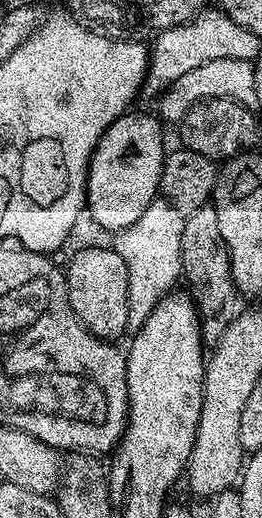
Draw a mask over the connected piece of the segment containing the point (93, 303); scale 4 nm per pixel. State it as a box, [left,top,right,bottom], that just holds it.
[65,245,128,339]

